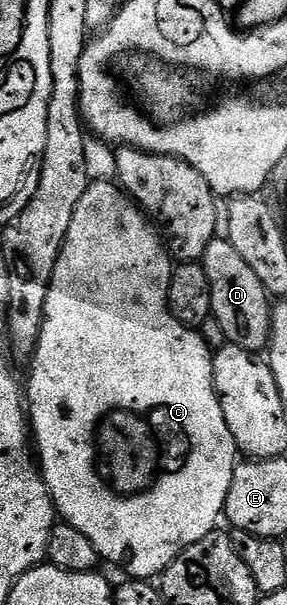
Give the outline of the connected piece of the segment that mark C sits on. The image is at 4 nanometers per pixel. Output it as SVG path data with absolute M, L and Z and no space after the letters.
M94 179L92 183L90 183L87 194L83 194L83 198L79 198L79 206L75 206L75 214L71 218L71 226L67 226L67 238L61 248L59 258L55 262L55 274L51 278L49 289L47 290L45 320L41 323L41 336L37 339L37 351L34 352L31 357L33 369L29 372L29 384L27 380L27 416L31 421L31 436L35 441L36 455L39 457L41 476L45 479L45 485L49 488L56 515L60 517L64 523L75 526L75 530L79 530L79 534L83 534L83 538L87 538L87 542L91 542L91 546L95 546L98 557L100 557L104 563L106 560L109 564L118 564L118 566L125 571L124 575L126 577L148 580L150 578L160 577L165 569L169 567L170 562L175 559L180 552L187 550L195 542L207 538L207 534L211 534L218 527L217 519L220 521L225 511L227 494L231 490L231 482L233 481L233 472L237 469L239 463L239 453L235 438L227 426L227 418L223 418L223 406L213 385L213 352L205 345L205 340L201 336L200 331L190 328L187 324L180 324L177 319L169 313L169 287L171 286L171 278L173 277L175 267L174 261L169 255L169 250L165 247L158 229L150 223L145 213L133 203L132 199L130 199L112 179L110 180L111 181Z

